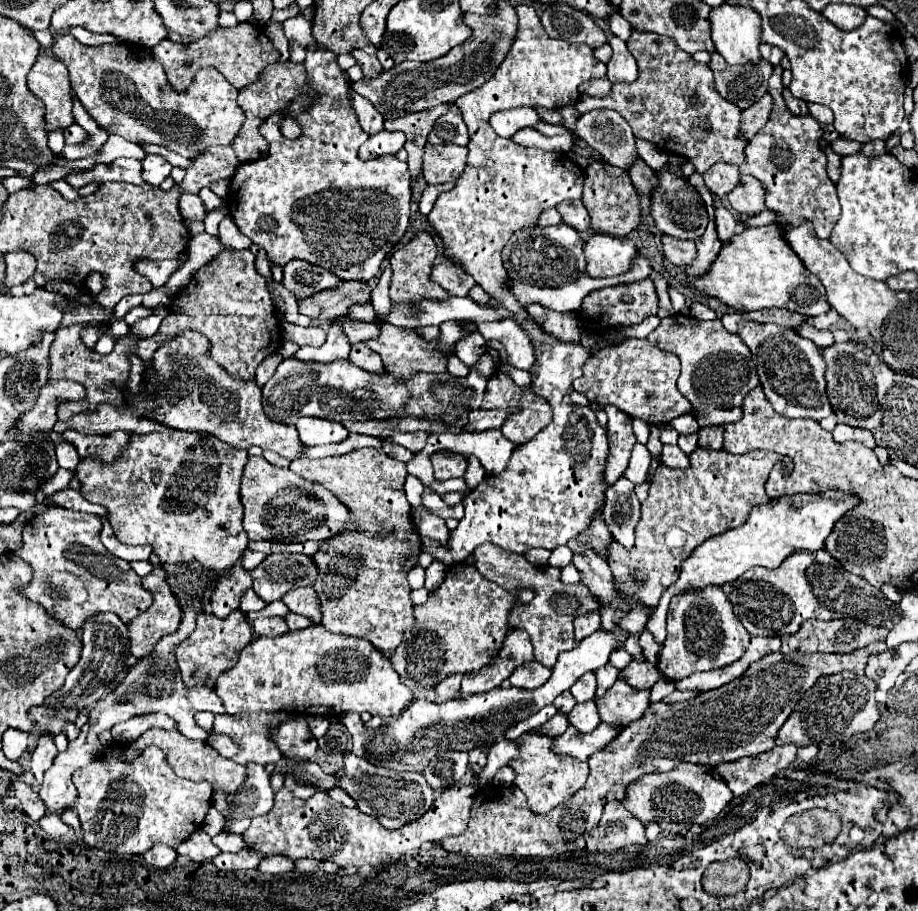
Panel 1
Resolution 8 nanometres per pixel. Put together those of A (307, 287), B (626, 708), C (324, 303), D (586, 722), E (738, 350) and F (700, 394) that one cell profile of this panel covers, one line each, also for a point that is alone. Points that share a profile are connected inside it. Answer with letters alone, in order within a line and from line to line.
A
B
C
D
E F

